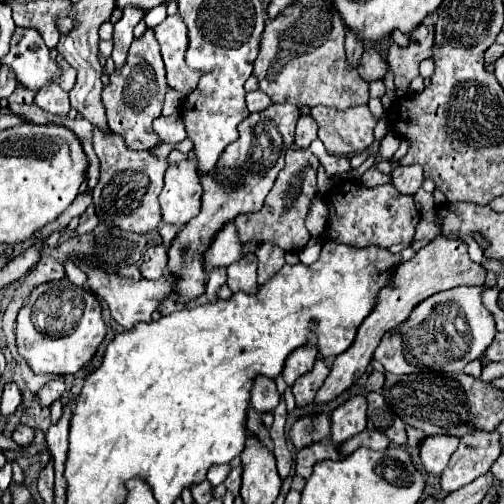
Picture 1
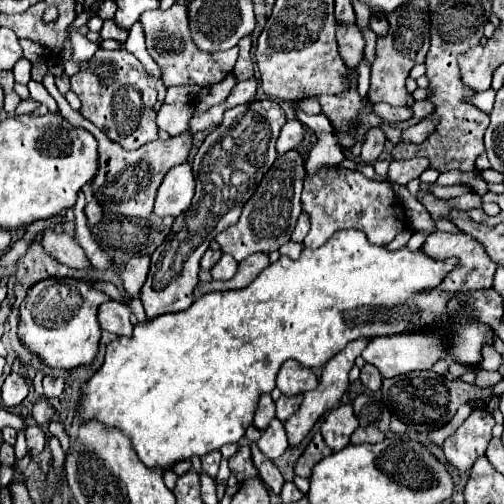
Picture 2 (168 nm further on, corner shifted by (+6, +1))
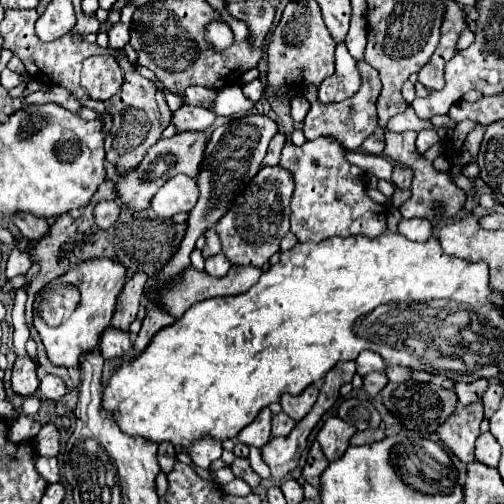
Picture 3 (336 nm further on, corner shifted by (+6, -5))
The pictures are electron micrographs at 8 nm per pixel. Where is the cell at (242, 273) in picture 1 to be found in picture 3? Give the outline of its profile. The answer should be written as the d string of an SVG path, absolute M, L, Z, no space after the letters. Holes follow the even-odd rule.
M217 253L209 259L205 259L205 271L213 277L223 277L229 271L229 267L231 267L231 263L223 253Z

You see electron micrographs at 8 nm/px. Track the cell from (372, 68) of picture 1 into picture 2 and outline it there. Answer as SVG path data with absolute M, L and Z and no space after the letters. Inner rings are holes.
M339 25L337 27L337 43L339 43L339 55L345 61L347 67L357 67L363 59L363 47L365 39L357 25Z

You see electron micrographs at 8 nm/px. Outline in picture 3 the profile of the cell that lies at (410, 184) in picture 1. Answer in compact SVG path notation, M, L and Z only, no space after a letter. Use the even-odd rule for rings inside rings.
M395 165L393 175L391 175L391 181L399 189L411 189L411 177L413 177L413 171L409 171L403 165Z

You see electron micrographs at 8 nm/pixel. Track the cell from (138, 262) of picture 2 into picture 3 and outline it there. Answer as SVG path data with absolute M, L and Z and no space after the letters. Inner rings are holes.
M135 273L131 279L127 279L127 283L117 299L117 309L113 313L109 327L119 329L119 331L129 331L131 321L135 321L135 317L137 317L141 299L145 297L145 283L147 283L145 273Z

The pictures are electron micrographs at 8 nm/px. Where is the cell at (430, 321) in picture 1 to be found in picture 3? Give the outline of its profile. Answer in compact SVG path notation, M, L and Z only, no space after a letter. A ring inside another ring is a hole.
M361 351L361 355L357 357L357 373L365 377L371 371L385 371L385 361L373 355L373 351Z

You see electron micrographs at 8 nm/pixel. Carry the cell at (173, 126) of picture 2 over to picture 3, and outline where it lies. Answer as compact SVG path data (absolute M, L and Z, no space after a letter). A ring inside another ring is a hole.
M181 105L175 113L173 113L173 123L177 127L177 131L205 131L213 121L215 121L215 113L211 109L203 109L203 107L193 107L193 105Z

